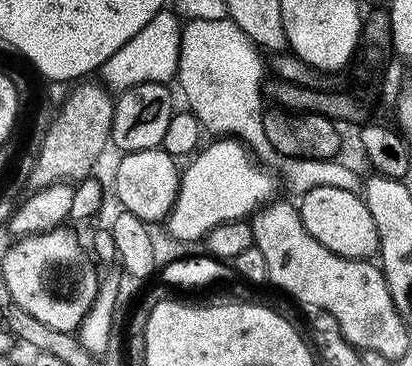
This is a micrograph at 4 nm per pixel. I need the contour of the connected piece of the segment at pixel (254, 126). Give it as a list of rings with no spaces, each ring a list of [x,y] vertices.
[[[224,18],[222,20],[219,19],[195,19],[186,21],[184,23],[183,32],[182,32],[182,44],[181,44],[181,58],[178,60],[178,74],[176,76],[177,85],[179,84],[178,91],[181,93],[183,91],[183,96],[187,99],[186,107],[189,111],[192,112],[193,115],[199,120],[199,125],[203,127],[204,133],[210,134],[215,138],[234,138],[237,140],[242,140],[244,144],[247,145],[248,148],[251,149],[252,152],[255,153],[256,157],[260,161],[266,162],[268,165],[275,166],[275,163],[278,161],[279,164],[279,172],[278,175],[282,177],[284,176],[289,187],[292,188],[296,194],[302,194],[308,192],[309,190],[317,190],[317,186],[337,186],[337,190],[349,190],[350,192],[362,193],[363,191],[363,181],[364,177],[362,175],[359,176],[359,172],[355,168],[350,168],[347,164],[342,164],[339,158],[334,159],[304,159],[304,158],[296,158],[294,156],[284,156],[281,159],[281,156],[278,152],[276,152],[275,148],[270,144],[268,135],[265,134],[265,125],[263,123],[263,113],[265,111],[265,79],[263,80],[263,60],[261,58],[262,53],[258,46],[253,43],[253,41],[241,30],[241,28],[237,27],[234,21],[230,18]]]

